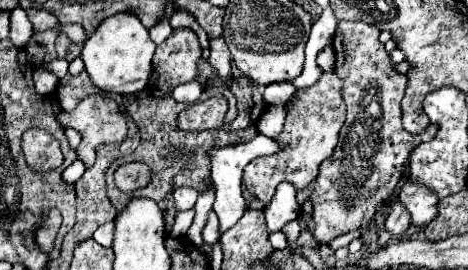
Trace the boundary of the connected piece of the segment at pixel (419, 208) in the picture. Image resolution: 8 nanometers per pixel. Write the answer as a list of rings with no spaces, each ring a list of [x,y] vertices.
[[[405,181],[405,185],[399,191],[399,199],[405,205],[405,209],[411,213],[411,223],[415,225],[427,225],[437,215],[437,195],[419,183]]]

